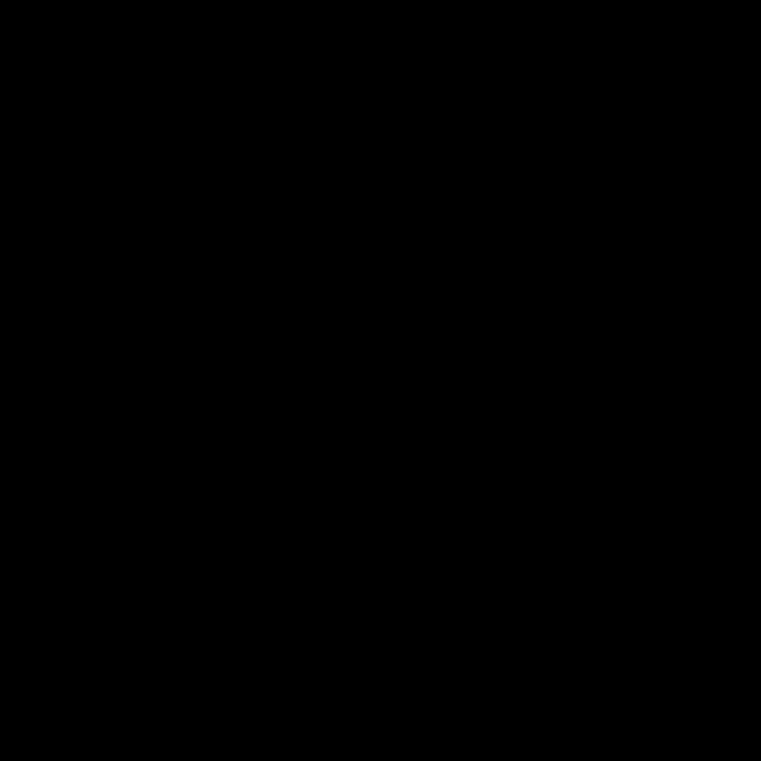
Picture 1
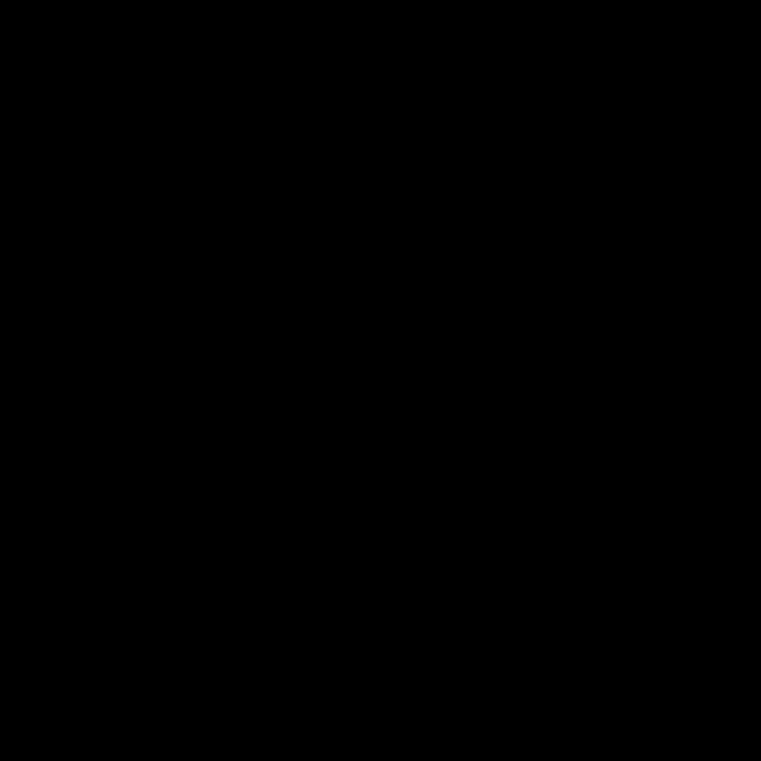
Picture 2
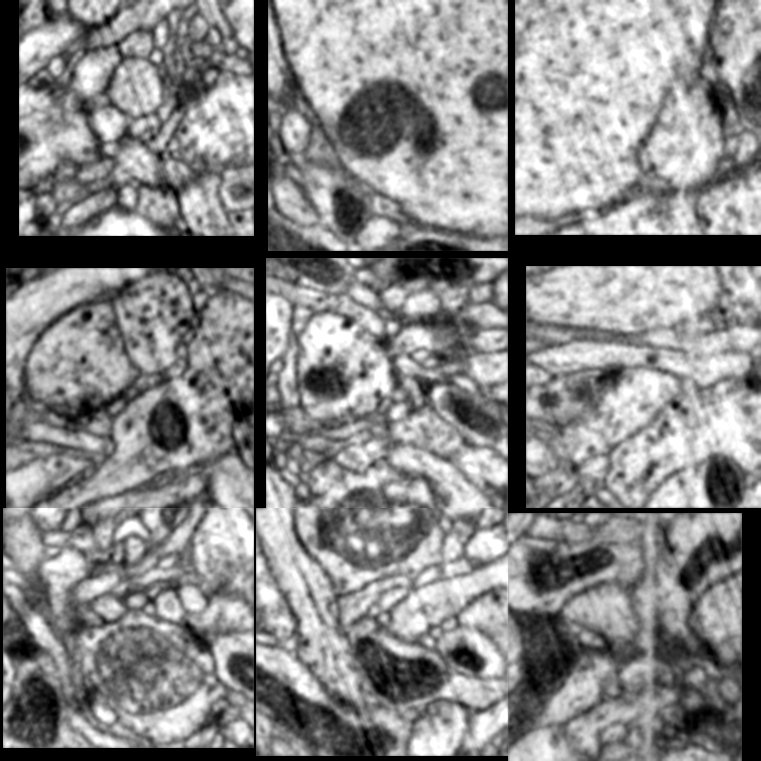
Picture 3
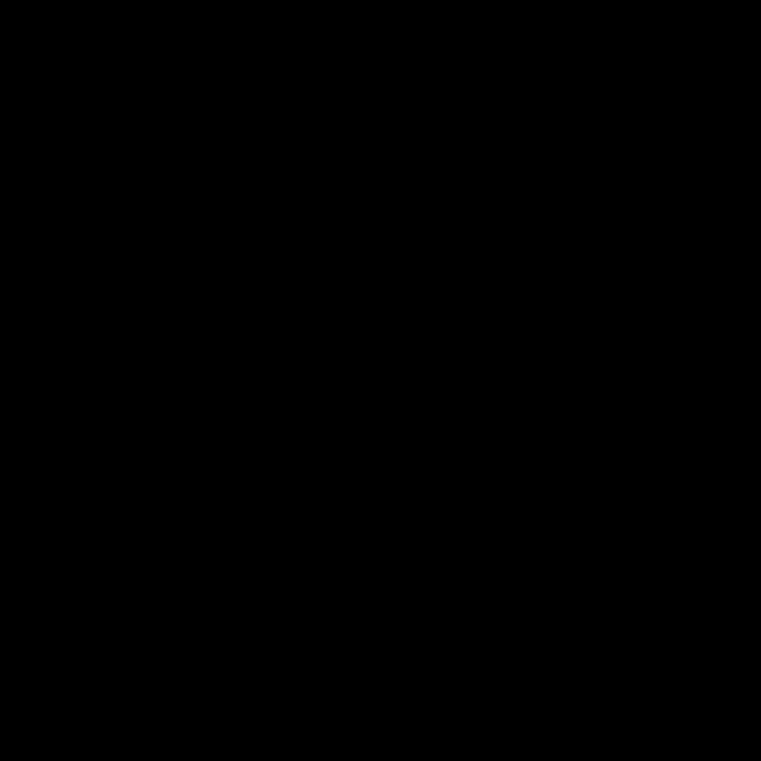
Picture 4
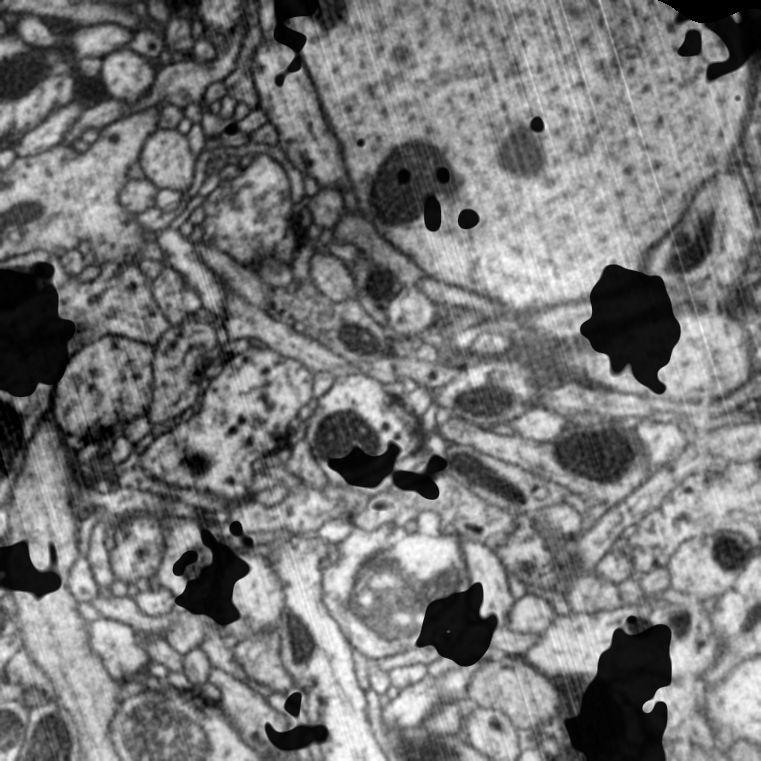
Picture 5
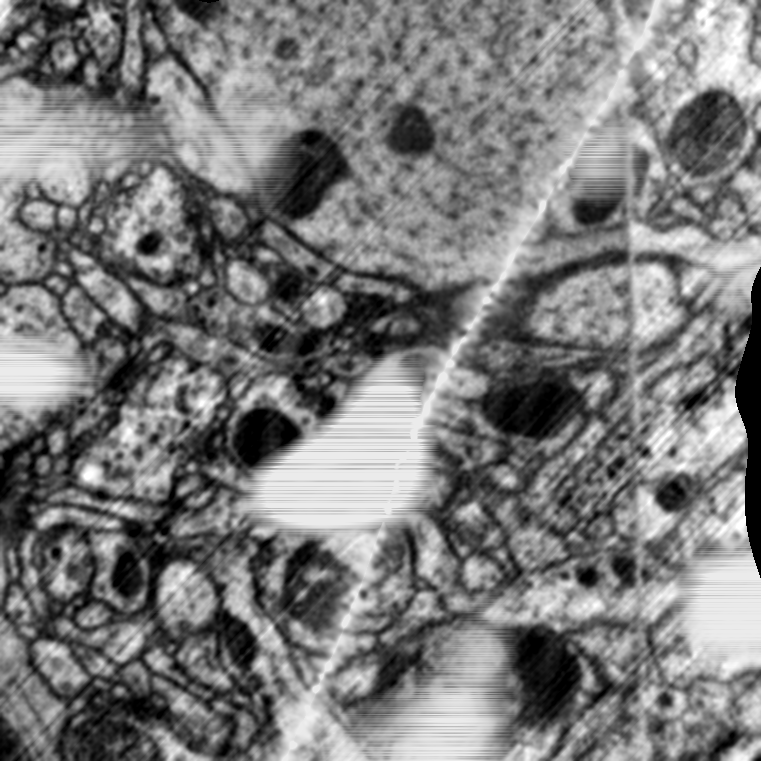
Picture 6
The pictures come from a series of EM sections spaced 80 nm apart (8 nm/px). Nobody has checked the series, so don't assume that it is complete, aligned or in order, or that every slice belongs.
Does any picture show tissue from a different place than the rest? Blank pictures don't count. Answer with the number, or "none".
none

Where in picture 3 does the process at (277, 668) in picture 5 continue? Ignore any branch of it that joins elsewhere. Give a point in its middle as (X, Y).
(226, 612)

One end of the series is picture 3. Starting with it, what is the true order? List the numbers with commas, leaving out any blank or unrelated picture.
3, 5, 6

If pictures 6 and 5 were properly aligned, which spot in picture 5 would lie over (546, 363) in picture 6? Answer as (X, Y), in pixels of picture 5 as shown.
(620, 409)

